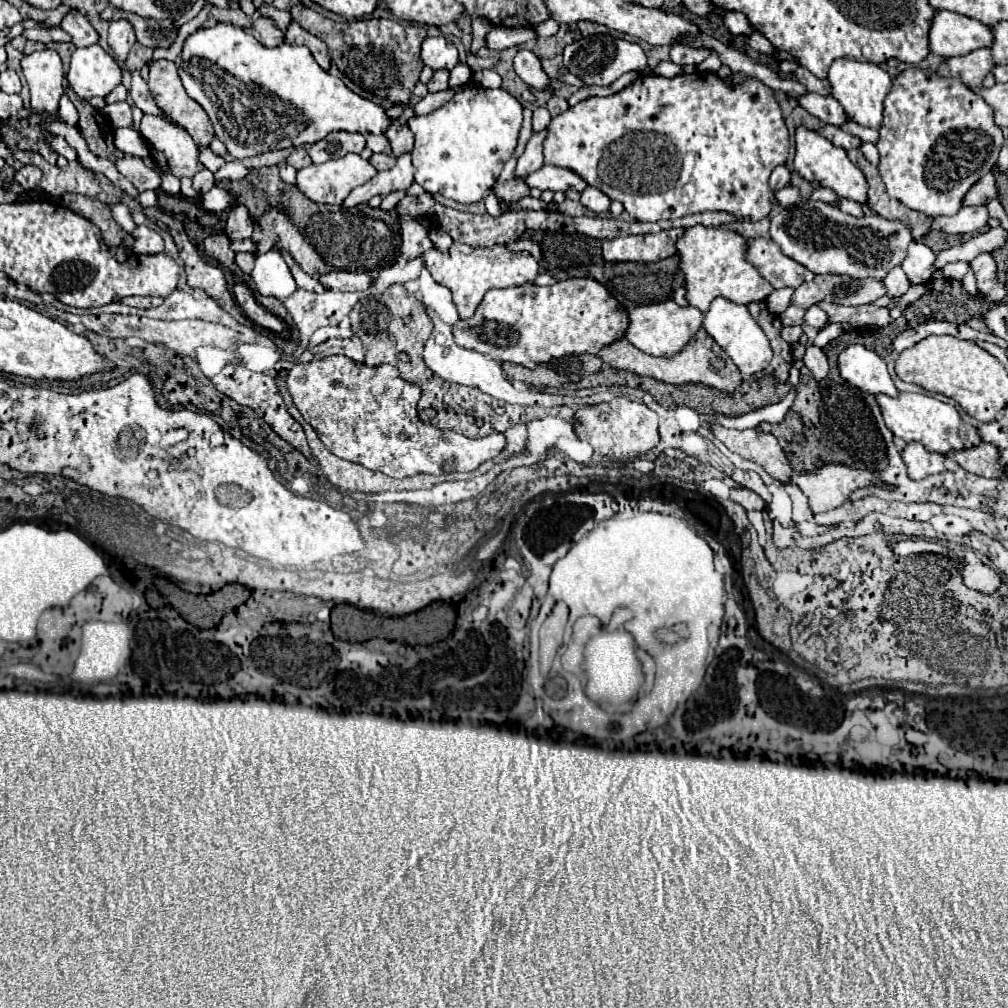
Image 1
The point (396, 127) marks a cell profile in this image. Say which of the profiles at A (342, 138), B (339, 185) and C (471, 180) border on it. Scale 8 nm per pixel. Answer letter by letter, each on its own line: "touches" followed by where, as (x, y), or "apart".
A: apart
B: apart
C: touches (412, 132)

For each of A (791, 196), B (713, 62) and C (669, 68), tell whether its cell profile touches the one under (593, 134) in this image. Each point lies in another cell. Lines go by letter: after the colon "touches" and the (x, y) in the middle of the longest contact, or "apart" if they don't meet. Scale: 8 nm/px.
A: touches (776, 197)
B: touches (707, 72)
C: touches (667, 76)

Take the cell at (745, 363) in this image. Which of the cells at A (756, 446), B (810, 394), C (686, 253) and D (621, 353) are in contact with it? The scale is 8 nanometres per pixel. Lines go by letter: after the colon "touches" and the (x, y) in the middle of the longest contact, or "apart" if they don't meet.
A: apart
B: apart
C: touches (724, 298)
D: touches (724, 350)

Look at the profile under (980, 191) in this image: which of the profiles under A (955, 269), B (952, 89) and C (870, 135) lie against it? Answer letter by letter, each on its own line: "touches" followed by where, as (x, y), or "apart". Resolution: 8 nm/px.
A: apart
B: touches (971, 186)
C: apart

